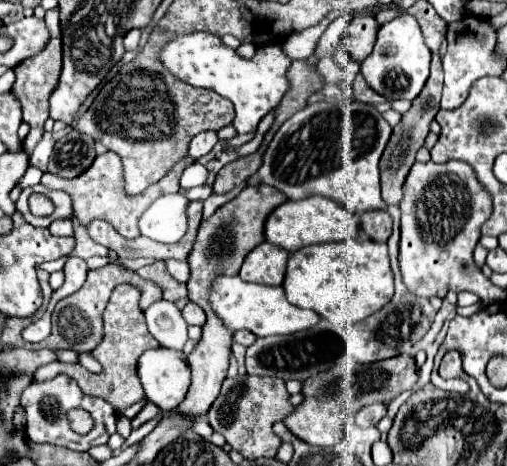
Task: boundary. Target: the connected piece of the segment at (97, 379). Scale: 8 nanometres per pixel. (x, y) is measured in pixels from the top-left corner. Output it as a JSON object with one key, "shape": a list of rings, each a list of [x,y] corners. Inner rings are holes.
{"shape":[[[119,285],[119,289],[115,289],[115,293],[111,295],[111,301],[109,305],[105,307],[105,313],[103,313],[103,323],[105,323],[105,337],[103,341],[97,345],[97,349],[91,353],[101,365],[103,365],[103,371],[99,375],[93,375],[89,373],[83,365],[71,365],[71,363],[61,363],[61,361],[55,361],[55,363],[49,363],[49,365],[43,365],[35,371],[35,379],[33,381],[45,381],[45,379],[53,379],[57,377],[59,373],[71,377],[85,395],[89,397],[101,397],[105,399],[107,403],[111,403],[115,407],[115,411],[125,411],[127,407],[131,407],[133,403],[141,401],[143,399],[143,387],[139,385],[139,377],[135,373],[135,365],[137,365],[137,359],[147,351],[147,349],[153,349],[153,347],[159,347],[159,343],[155,341],[155,337],[147,331],[147,325],[145,325],[145,317],[143,313],[139,311],[139,289],[131,287],[131,285]]]}

